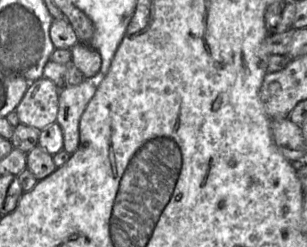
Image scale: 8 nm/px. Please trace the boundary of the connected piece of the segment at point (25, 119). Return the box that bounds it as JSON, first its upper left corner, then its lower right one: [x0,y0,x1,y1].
[16,78,59,131]

